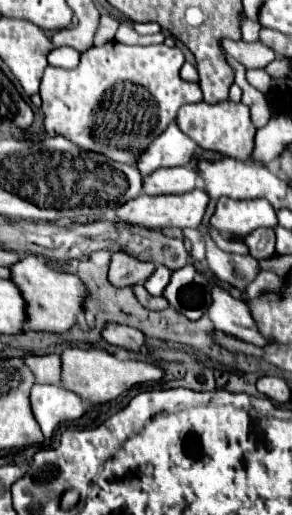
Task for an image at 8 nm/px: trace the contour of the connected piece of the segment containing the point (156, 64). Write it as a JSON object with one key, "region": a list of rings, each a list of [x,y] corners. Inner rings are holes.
{"region":[[[106,43],[102,47],[90,47],[82,53],[80,65],[72,71],[58,71],[48,67],[40,83],[44,129],[48,137],[64,137],[78,145],[84,151],[104,153],[106,157],[136,165],[136,157],[148,149],[148,145],[164,133],[164,129],[176,119],[176,111],[184,103],[202,101],[202,91],[198,83],[182,81],[178,71],[184,65],[184,55],[178,47],[148,45],[148,47],[130,47],[122,43]]]}

